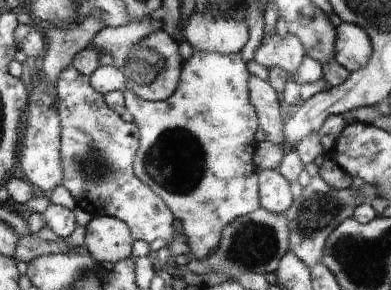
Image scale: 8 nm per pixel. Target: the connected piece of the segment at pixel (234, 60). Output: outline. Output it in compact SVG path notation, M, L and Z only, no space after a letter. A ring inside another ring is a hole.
M194 50L192 56L183 62L183 74L179 88L166 101L147 101L124 86L124 76L120 67L100 65L89 76L91 85L100 94L121 90L125 106L132 114L133 122L139 127L139 150L135 156L136 176L159 195L164 203L174 211L182 222L182 236L190 248L190 256L196 260L206 258L216 250L222 230L236 218L247 215L261 206L258 202L258 176L252 162L252 154L257 144L254 134L259 128L256 110L250 102L248 78L250 73L243 60L243 52L238 54L218 54Z

